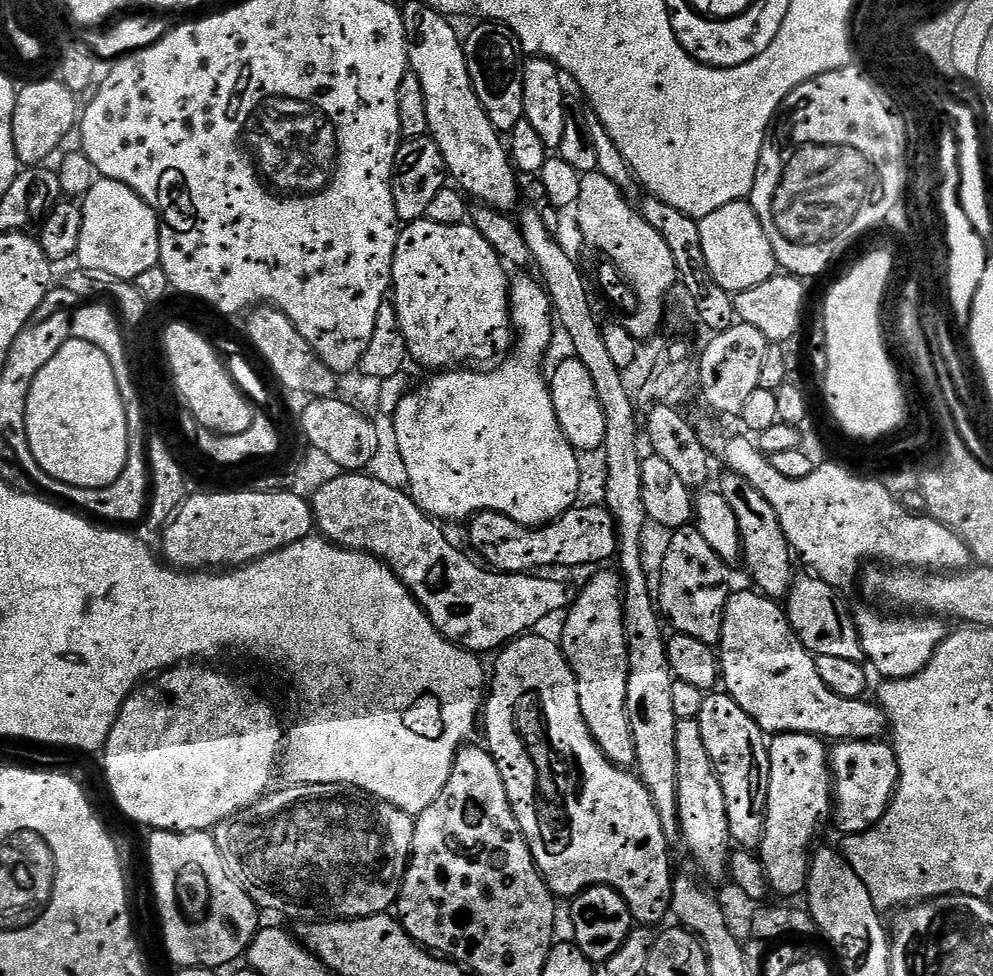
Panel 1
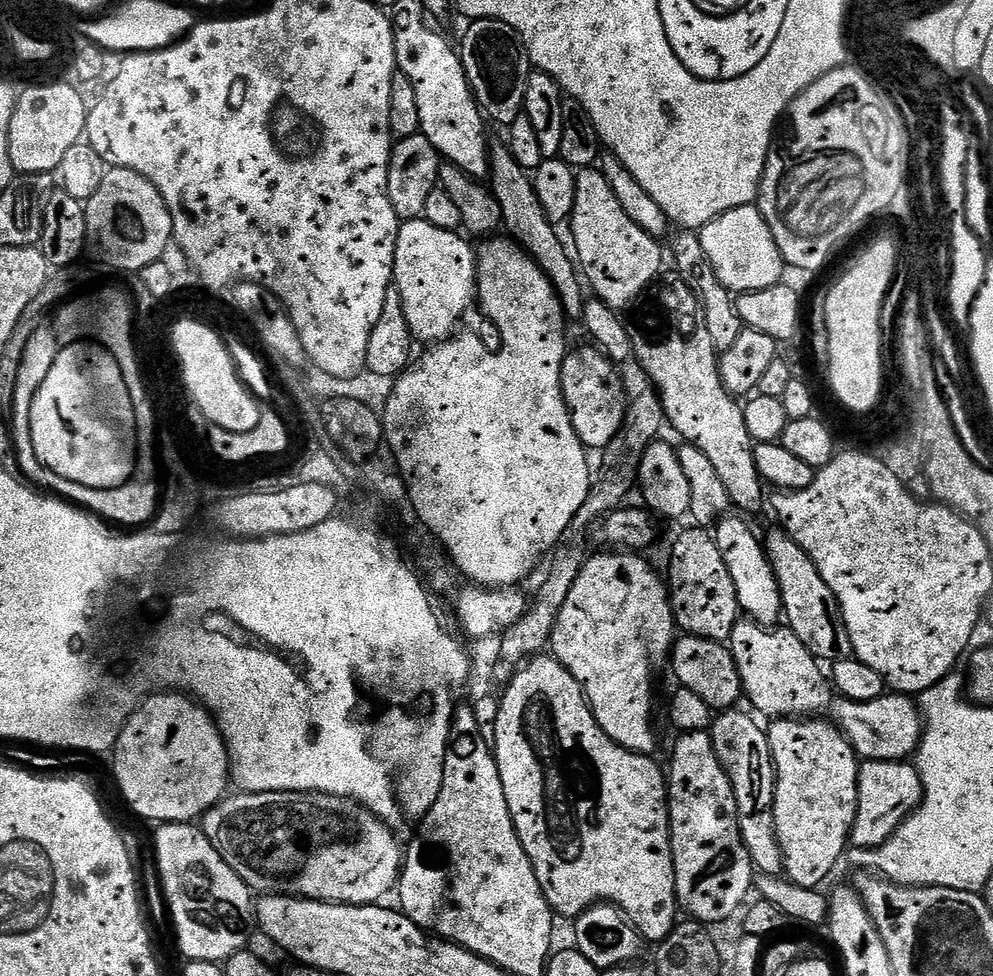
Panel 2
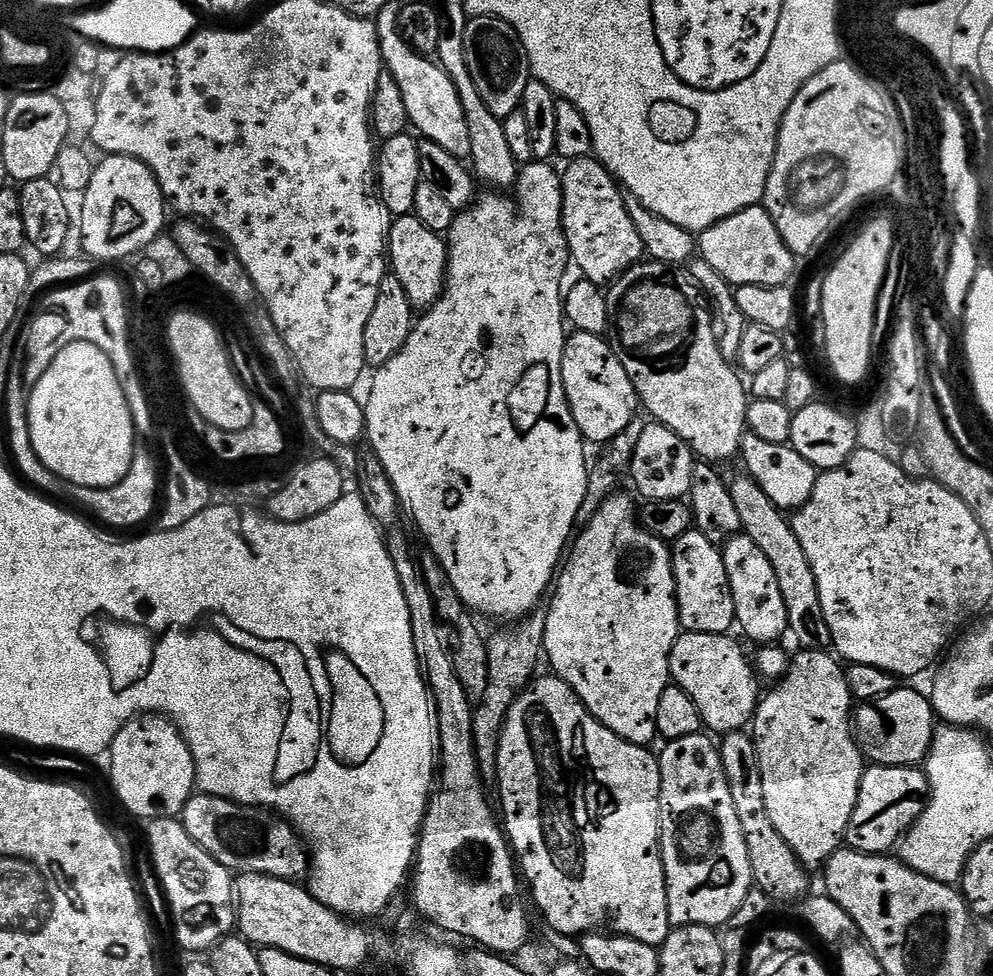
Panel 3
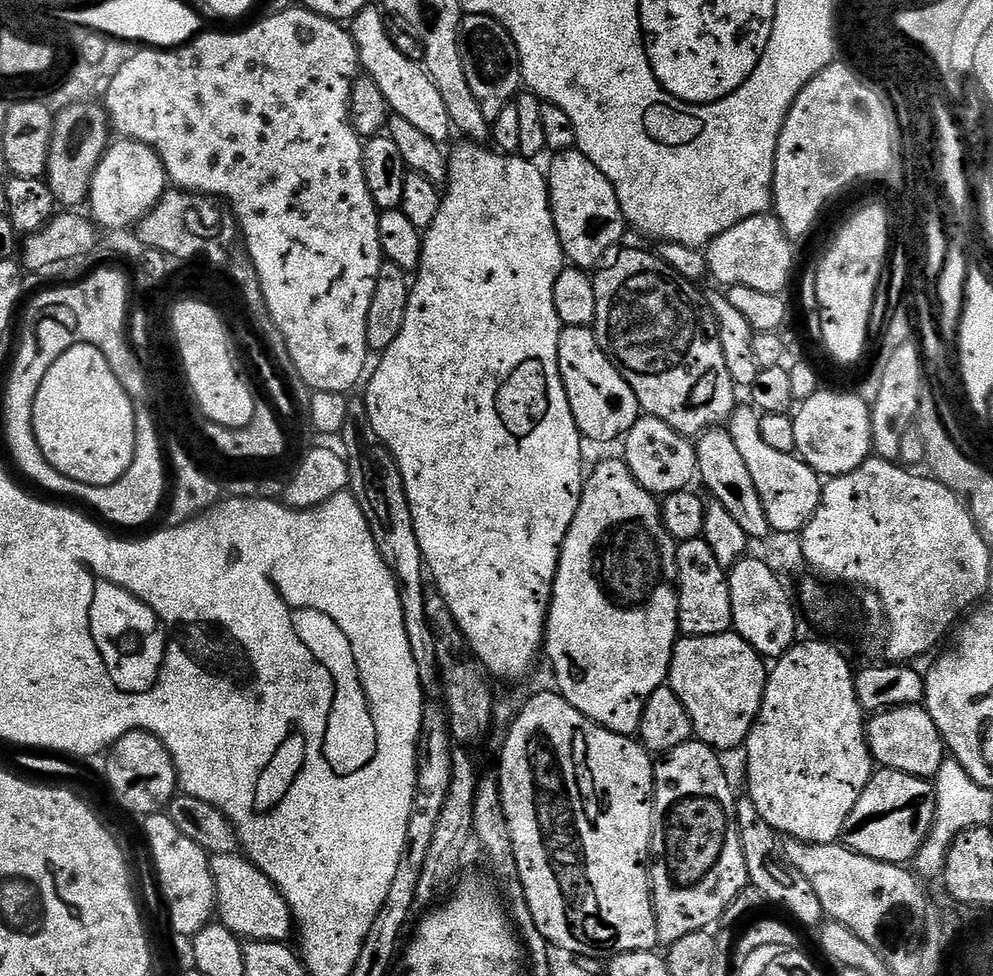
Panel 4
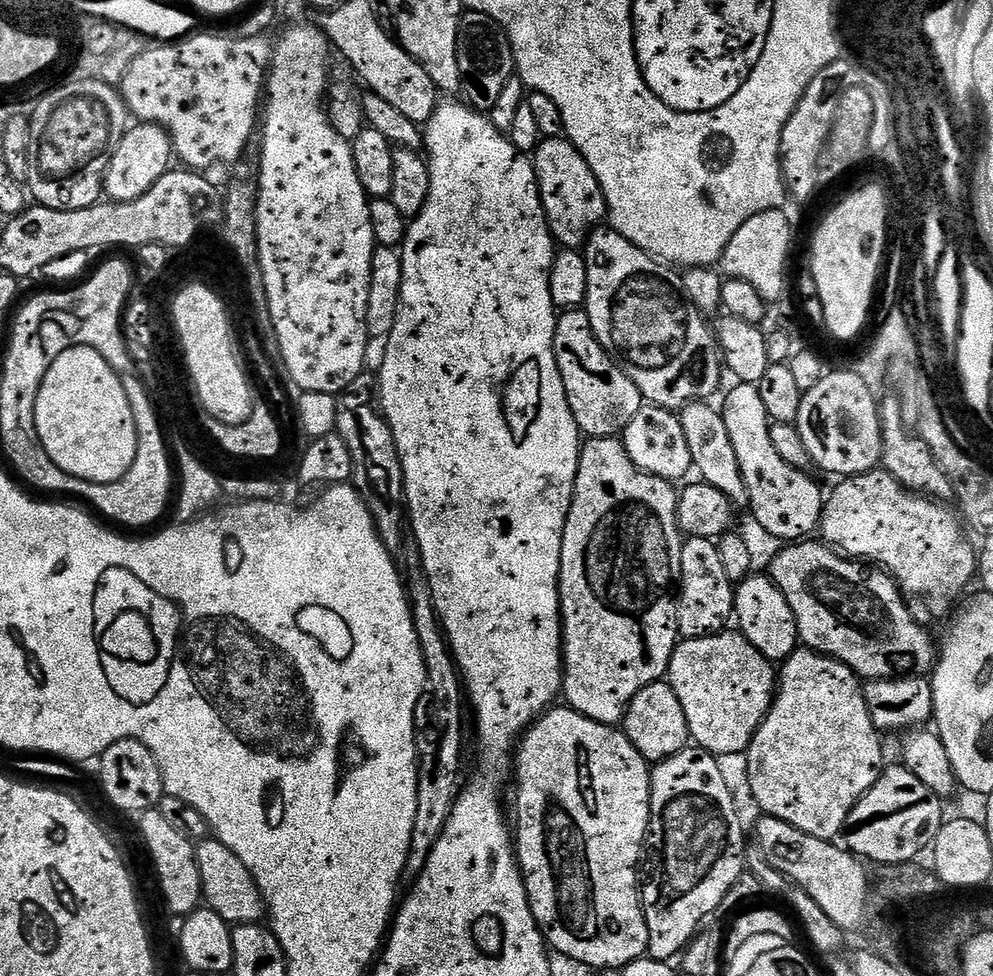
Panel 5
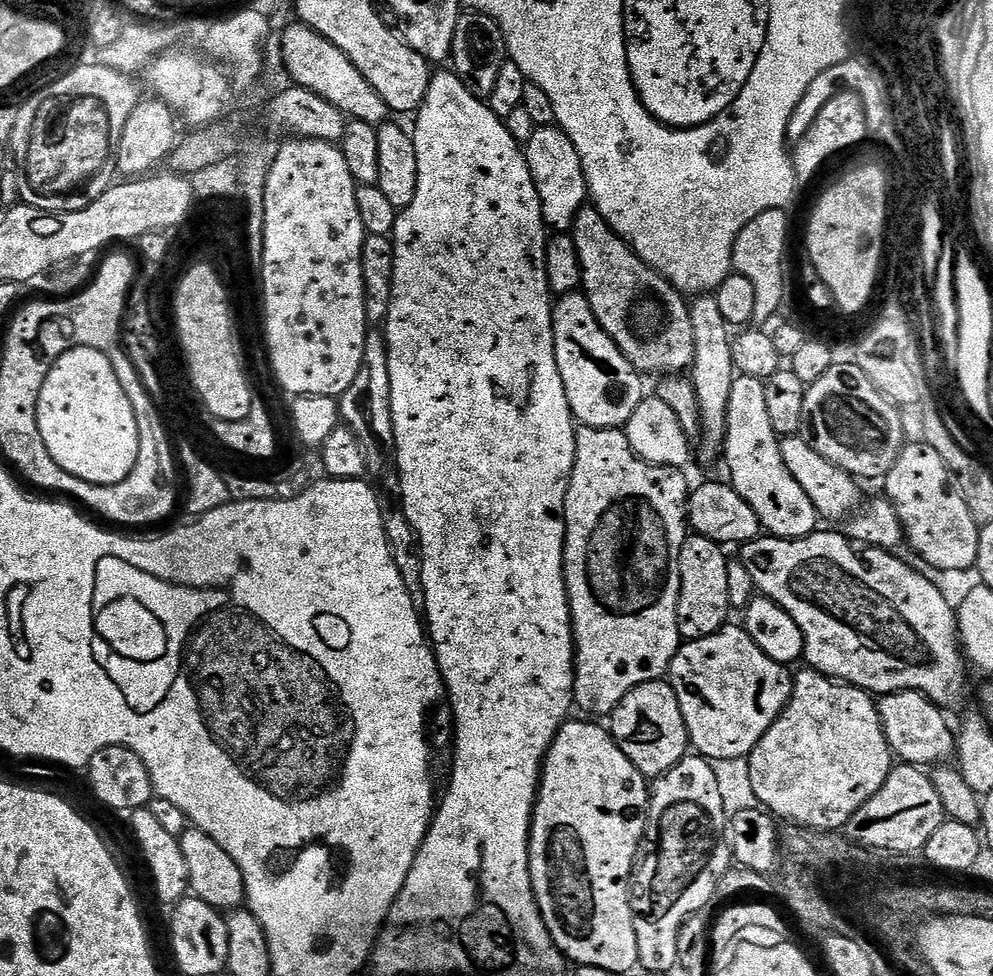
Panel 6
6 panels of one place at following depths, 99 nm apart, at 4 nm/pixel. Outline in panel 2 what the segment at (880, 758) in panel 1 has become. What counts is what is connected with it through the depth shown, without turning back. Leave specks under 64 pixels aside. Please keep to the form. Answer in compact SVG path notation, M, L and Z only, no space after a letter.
M866 760L856 773L856 813L850 844L853 848L877 848L892 836L892 831L920 803L923 788L920 774L911 763L899 760Z

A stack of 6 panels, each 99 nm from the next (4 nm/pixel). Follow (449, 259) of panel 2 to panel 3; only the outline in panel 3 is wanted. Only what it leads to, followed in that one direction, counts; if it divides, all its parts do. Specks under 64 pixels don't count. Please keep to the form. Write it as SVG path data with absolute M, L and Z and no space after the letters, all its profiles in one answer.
M414 214L397 216L393 219L388 235L388 258L391 275L402 282L406 298L410 298L413 309L427 310L444 290L444 277L448 275L448 246L439 232L422 226Z

